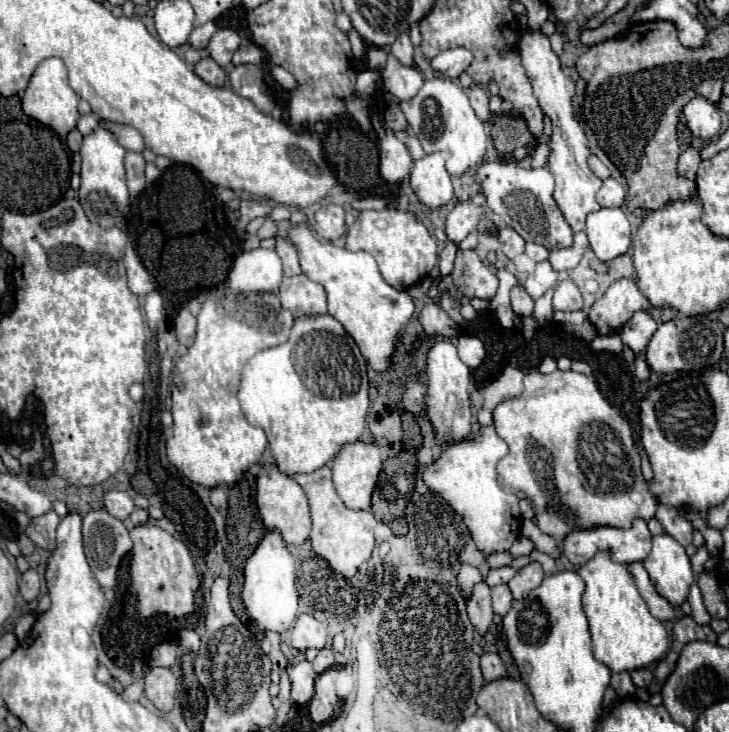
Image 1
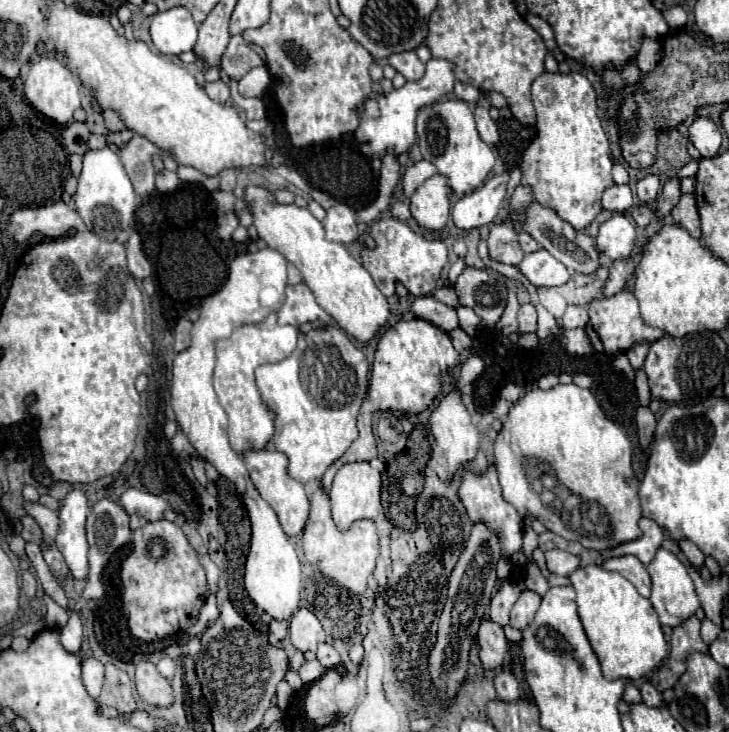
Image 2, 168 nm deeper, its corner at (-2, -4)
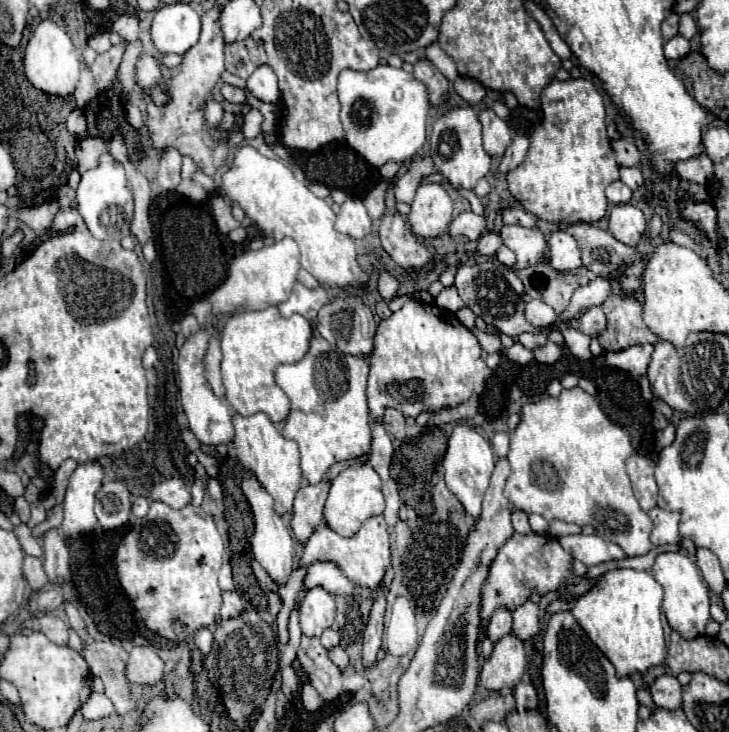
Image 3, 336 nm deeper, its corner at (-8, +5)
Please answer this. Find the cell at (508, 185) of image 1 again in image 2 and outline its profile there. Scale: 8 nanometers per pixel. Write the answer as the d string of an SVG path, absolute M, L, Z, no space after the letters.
M532 201L526 209L524 209L524 221L522 221L522 231L528 233L542 249L548 249L548 253L552 253L558 261L562 261L568 269L580 271L580 273L592 273L598 269L600 261L598 261L598 251L594 247L594 241L584 233L584 231L576 231L576 239L574 239L574 227L570 223L566 223L564 219L558 217L558 213L550 207L540 205L538 201Z

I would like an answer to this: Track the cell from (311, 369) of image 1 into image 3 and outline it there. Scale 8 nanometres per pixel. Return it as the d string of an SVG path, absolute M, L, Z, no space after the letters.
M318 334L312 336L312 346L300 362L278 366L276 384L292 402L282 434L298 442L302 476L306 482L318 484L332 464L360 458L370 450L372 436L366 424L366 378L368 362L364 358L338 352Z

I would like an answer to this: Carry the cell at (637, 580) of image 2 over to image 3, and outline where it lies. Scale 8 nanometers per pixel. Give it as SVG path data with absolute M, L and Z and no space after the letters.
M598 534L566 536L566 538L560 538L560 544L564 550L570 550L574 554L574 558L584 562L586 566L596 566L596 564L618 560L618 558L626 556L618 544L608 542Z

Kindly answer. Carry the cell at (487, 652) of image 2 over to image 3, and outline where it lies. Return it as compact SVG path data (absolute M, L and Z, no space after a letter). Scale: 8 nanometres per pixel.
M510 634L502 638L498 644L494 644L490 660L484 662L480 682L490 692L512 690L522 680L524 668L526 668L524 644L514 634Z

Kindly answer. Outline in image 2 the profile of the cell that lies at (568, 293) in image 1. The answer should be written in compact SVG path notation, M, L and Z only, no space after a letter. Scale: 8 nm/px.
M568 305L562 315L562 327L564 329L576 329L584 327L588 323L588 311L578 305Z

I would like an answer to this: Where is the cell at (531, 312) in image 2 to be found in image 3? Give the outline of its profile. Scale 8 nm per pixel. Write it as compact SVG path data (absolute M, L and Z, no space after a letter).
M530 300L526 304L526 320L536 328L544 328L544 326L554 324L556 312L542 300Z

